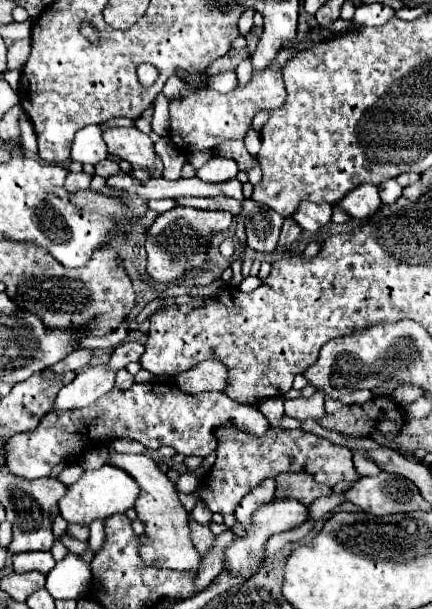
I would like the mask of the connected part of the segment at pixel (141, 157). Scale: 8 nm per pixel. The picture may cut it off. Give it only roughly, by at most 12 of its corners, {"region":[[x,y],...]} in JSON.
{"region":[[137,129],[103,131],[111,155],[149,169],[153,141]]}

